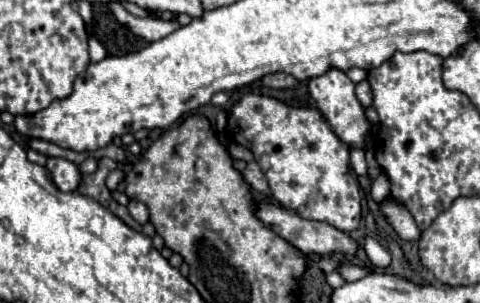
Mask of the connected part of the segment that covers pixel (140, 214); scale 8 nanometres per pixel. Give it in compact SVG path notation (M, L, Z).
M131 200L127 208L129 208L131 216L133 216L133 218L135 218L139 224L149 222L149 210L147 210L147 206L145 206L143 202L139 202L139 200Z

